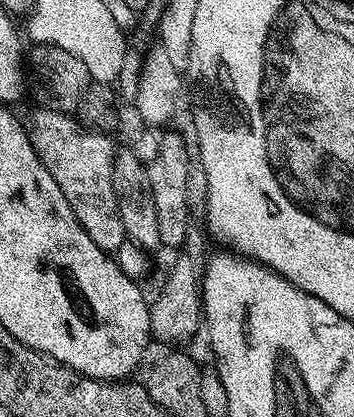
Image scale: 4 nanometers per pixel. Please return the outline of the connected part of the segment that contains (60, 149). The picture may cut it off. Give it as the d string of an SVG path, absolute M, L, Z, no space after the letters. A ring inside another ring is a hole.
M45 107L35 108L26 125L26 134L30 137L36 155L48 167L48 175L56 179L56 187L64 191L64 199L72 207L80 227L88 231L88 239L96 243L111 255L128 240L120 211L116 207L116 191L112 175L114 174L114 154L116 146L102 131L86 129L69 113L61 113Z

